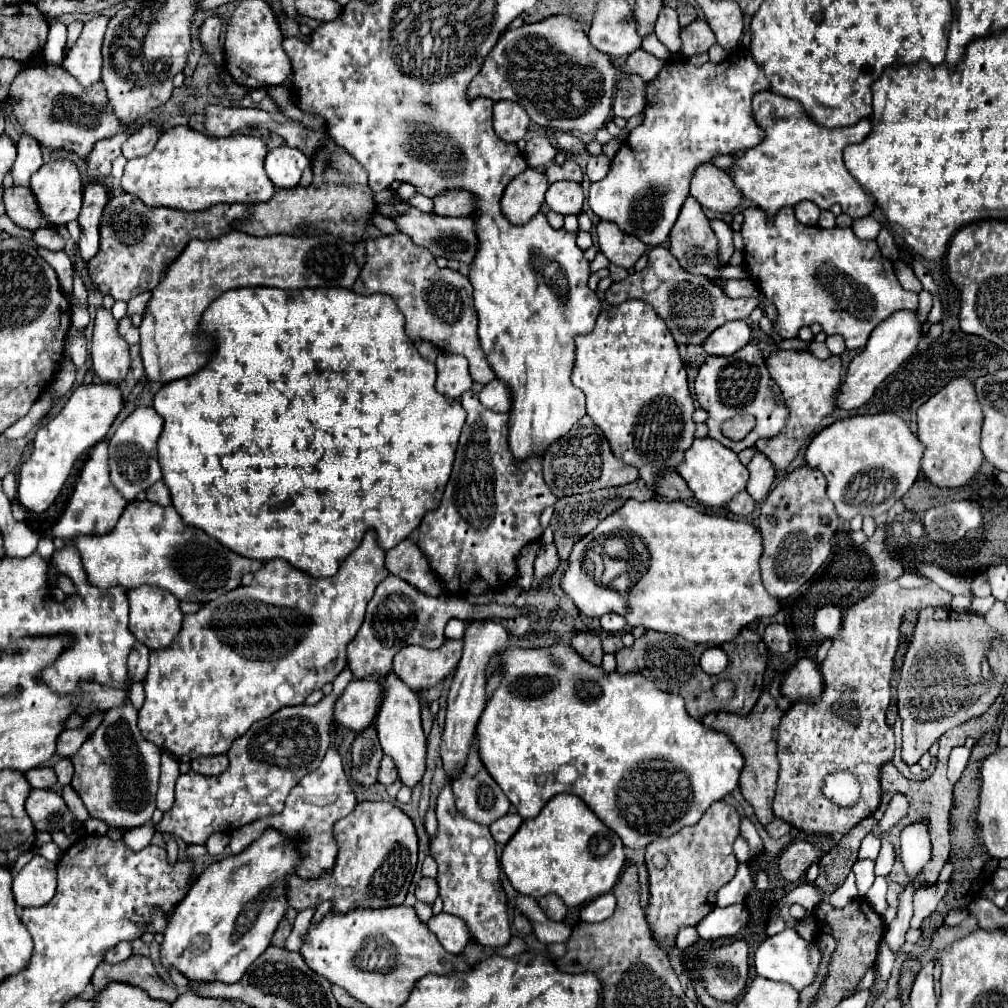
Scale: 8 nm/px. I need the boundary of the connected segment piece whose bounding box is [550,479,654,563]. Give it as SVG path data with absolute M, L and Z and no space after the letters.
M636 479L628 485L620 485L620 487L610 487L610 489L600 489L600 491L592 491L592 493L580 493L580 495L572 495L572 497L562 497L556 501L556 511L552 515L552 531L554 531L554 543L558 547L558 557L560 557L560 563L566 563L568 557L570 557L570 551L574 547L576 541L580 541L582 537L586 537L590 531L596 529L596 525L616 513L616 509L620 509L624 505L624 501L628 499L638 499L638 501L648 501L654 497L654 491L652 487L642 481L642 479Z

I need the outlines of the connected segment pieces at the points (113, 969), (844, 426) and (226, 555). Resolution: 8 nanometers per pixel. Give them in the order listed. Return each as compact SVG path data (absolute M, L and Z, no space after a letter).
M132 955L130 959L114 963L114 965L112 963L100 963L94 971L94 977L92 977L94 989L102 991L112 981L120 981L120 983L140 987L152 999L164 999L168 1003L172 1003L178 997L176 989L172 985L168 985L156 973L152 961L148 957L142 957L142 955Z
M894 413L856 415L822 429L806 451L806 463L820 469L828 479L828 499L836 505L840 519L856 515L878 517L886 513L912 487L920 473L924 445L914 435L910 441L898 441L898 433L912 433L906 421Z
M132 501L120 515L114 529L106 535L78 535L70 541L70 545L76 547L76 551L82 557L82 567L86 571L88 583L96 585L98 589L108 589L112 585L120 585L124 589L134 589L140 585L156 585L162 589L168 589L172 595L176 595L180 601L196 601L196 603L208 603L222 593L228 593L240 585L240 577L244 573L256 573L262 563L242 557L210 535L206 535L202 529L188 525L182 521L182 517L176 513L172 505L160 507L152 505L150 501Z

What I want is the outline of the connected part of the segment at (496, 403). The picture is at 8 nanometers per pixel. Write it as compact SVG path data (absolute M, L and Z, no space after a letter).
M492 379L482 391L480 391L480 403L492 411L498 413L508 413L508 409L512 407L512 401L508 401L508 385L504 385L504 381L496 381Z

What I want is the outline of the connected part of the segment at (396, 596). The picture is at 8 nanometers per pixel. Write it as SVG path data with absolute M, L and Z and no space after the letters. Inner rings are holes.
M388 575L378 587L374 597L370 599L366 607L366 617L362 627L358 629L356 637L348 645L348 669L356 679L368 679L368 677L384 677L392 669L394 655L406 647L406 645L420 645L426 649L438 649L444 643L444 625L458 617L458 619L470 619L478 617L484 611L478 607L472 607L466 599L458 597L436 597L436 601L420 591L416 591L412 585L402 581L400 577ZM416 611L422 611L418 617ZM382 625L384 633L382 637L376 633L376 627Z

